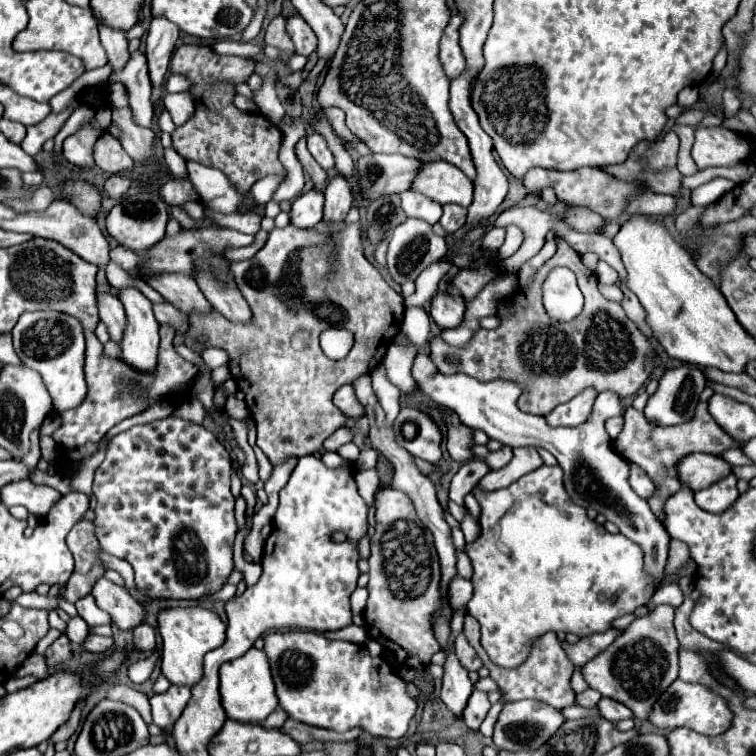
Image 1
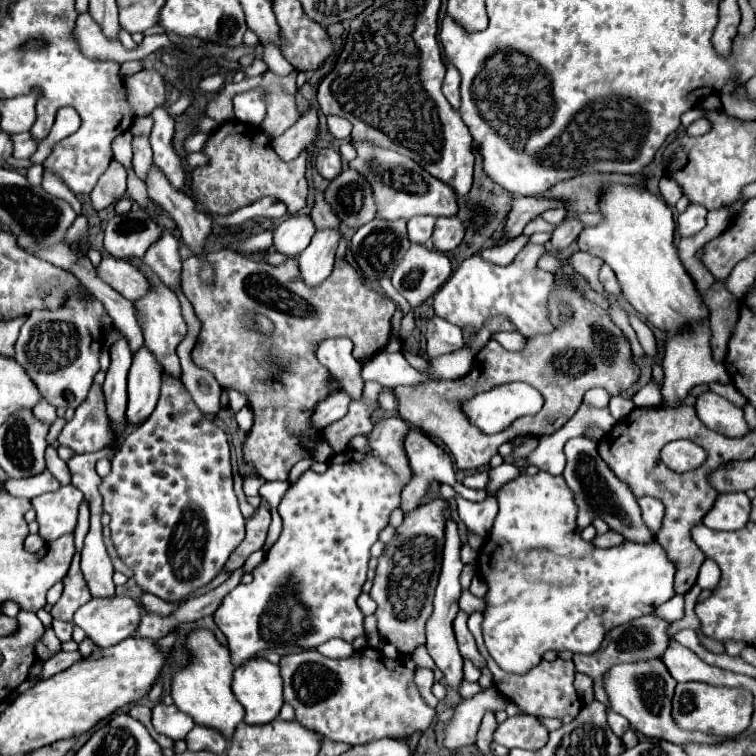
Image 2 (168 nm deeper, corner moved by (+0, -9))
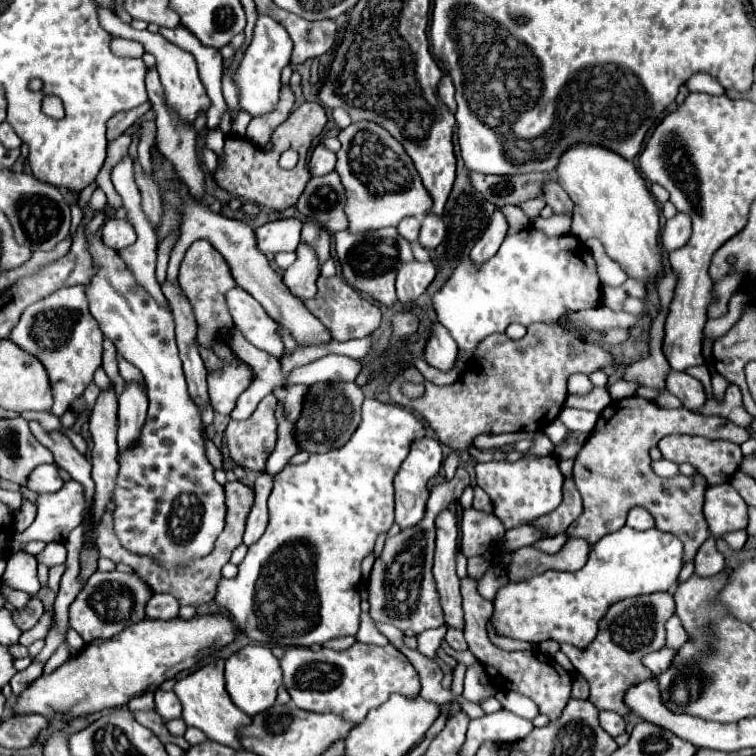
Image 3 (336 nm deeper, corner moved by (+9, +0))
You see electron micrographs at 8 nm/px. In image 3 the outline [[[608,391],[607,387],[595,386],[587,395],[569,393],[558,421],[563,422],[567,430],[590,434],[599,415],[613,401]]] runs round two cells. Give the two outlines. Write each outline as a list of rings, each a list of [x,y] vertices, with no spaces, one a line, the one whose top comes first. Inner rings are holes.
[[[593,387],[587,395],[571,395],[570,393],[565,399],[565,407],[573,409],[586,409],[591,410],[600,415],[605,407],[610,405],[613,399],[608,393],[607,387]]]
[[[564,406],[559,413],[558,421],[563,422],[567,430],[590,434],[597,423],[598,417],[599,415],[591,410],[573,409]]]

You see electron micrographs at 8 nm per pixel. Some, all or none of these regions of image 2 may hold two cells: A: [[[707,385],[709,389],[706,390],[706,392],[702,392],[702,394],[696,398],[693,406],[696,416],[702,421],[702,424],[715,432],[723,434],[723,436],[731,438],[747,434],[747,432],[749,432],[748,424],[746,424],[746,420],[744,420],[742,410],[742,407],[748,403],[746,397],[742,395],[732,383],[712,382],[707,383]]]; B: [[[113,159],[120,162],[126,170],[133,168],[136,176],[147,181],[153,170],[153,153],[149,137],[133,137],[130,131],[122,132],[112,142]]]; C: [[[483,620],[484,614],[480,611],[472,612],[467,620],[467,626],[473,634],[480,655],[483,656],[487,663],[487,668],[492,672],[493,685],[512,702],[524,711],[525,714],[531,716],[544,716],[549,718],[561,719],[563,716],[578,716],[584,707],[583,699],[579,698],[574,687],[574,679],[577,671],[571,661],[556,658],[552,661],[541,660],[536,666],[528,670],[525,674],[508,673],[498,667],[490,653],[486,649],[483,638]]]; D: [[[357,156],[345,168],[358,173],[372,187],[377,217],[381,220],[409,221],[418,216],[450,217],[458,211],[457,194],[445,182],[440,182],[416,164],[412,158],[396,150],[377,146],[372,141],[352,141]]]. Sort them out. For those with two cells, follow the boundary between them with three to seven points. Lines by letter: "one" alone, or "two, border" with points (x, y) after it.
A: two, border (708, 389), (725, 397), (741, 408)
B: two, border (133, 137), (131, 139), (131, 163), (133, 167)
C: one
D: one

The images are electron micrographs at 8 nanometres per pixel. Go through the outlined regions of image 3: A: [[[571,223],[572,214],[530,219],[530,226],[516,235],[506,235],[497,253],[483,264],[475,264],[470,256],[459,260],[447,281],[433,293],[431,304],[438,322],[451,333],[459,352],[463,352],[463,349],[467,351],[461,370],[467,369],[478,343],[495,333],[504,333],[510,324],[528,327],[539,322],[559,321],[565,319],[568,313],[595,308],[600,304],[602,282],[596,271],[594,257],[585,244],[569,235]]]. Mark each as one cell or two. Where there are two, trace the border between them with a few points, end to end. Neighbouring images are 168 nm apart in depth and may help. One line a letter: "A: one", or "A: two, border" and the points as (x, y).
A: two, border (530, 226), (538, 228), (549, 236), (568, 235)

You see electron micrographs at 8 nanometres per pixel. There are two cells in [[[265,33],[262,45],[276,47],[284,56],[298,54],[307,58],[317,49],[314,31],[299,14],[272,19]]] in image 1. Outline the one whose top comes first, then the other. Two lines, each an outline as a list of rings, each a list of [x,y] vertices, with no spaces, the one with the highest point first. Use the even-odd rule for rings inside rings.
[[[299,14],[287,17],[286,30],[288,30],[289,37],[292,39],[295,54],[307,58],[316,51],[316,35],[310,25],[302,17],[299,17]]]
[[[279,16],[270,21],[270,25],[266,27],[266,34],[262,45],[273,46],[282,52],[282,55],[288,56],[295,54],[292,39],[286,30],[287,17]]]

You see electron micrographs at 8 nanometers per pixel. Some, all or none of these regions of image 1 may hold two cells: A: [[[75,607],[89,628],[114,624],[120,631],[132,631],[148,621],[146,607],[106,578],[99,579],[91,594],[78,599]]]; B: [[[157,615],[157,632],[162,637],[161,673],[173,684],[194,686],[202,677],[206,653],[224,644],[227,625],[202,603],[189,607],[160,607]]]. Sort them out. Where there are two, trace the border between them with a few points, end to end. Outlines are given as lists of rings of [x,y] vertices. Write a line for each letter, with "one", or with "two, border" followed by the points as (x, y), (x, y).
A: two, border (92, 594), (93, 599), (107, 614), (111, 623)
B: one

